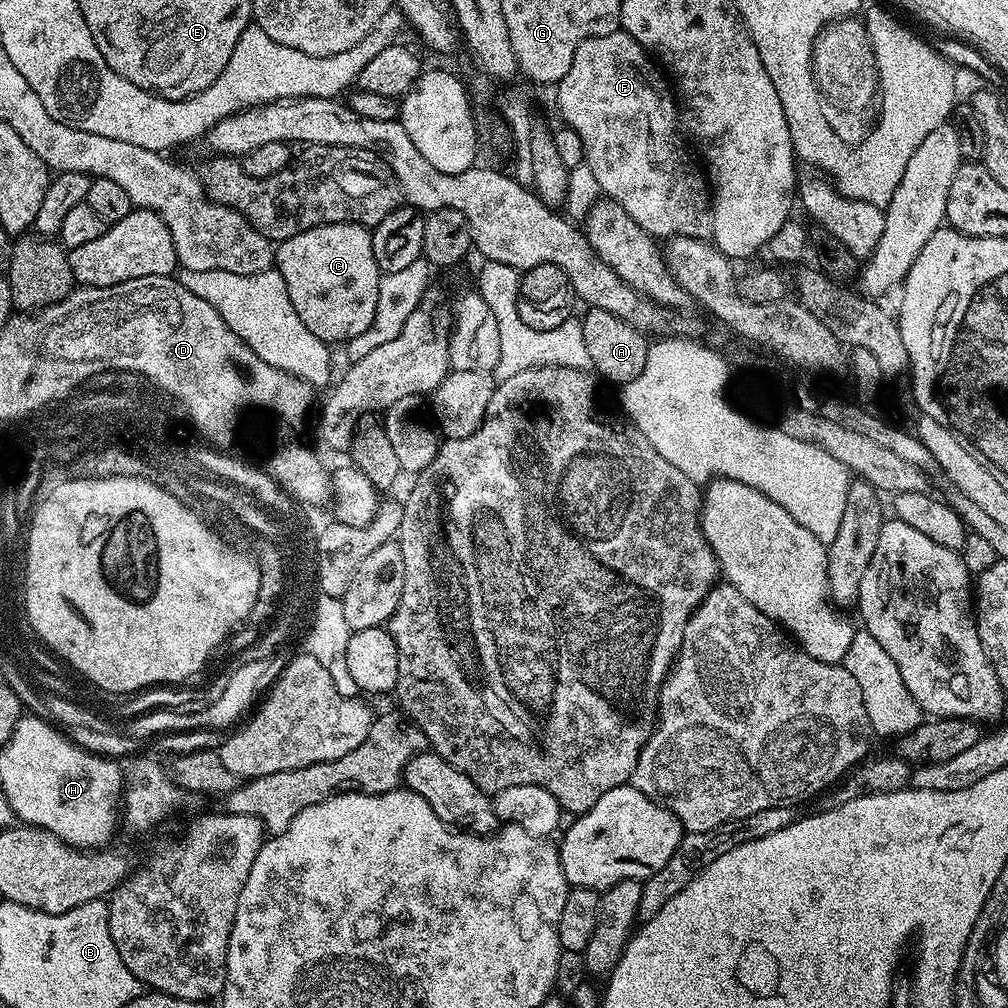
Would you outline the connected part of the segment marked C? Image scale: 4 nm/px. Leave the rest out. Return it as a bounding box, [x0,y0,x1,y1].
[274,224,382,346]

